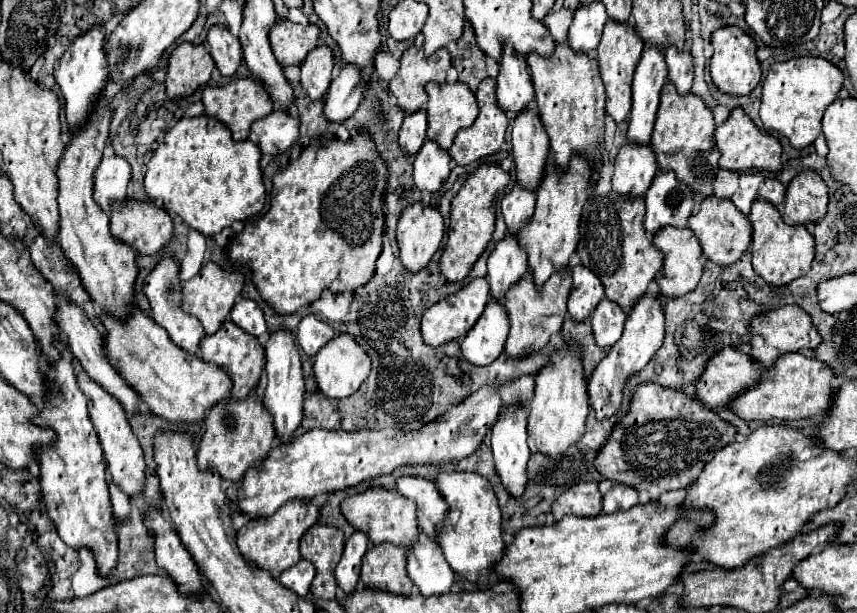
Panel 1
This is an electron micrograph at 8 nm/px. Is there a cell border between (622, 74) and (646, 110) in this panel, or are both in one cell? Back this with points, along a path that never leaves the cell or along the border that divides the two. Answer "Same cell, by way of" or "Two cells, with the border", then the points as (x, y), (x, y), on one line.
Two cells, with the border (628, 121), (632, 106), (632, 81), (634, 78), (636, 67), (638, 66), (638, 61), (640, 61), (641, 59), (645, 46)

